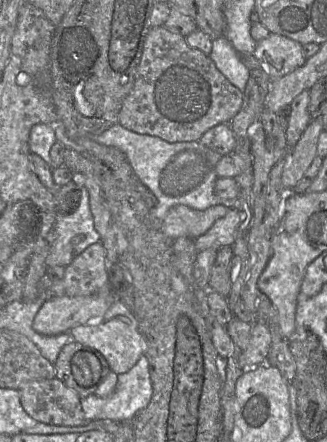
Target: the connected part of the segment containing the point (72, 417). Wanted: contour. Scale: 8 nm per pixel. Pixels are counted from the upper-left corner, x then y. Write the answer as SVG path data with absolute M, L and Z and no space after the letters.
M32 380L19 388L20 402L25 412L36 421L56 426L81 426L90 422L85 419L78 393L60 380Z

